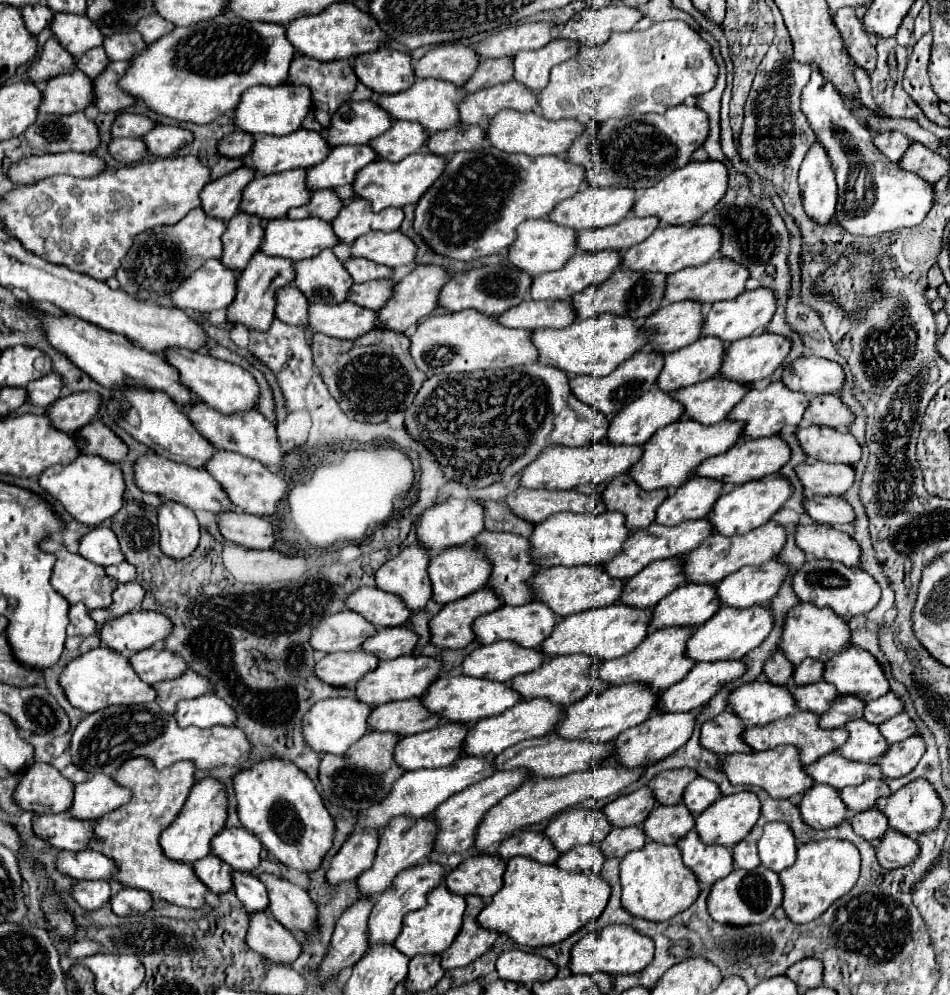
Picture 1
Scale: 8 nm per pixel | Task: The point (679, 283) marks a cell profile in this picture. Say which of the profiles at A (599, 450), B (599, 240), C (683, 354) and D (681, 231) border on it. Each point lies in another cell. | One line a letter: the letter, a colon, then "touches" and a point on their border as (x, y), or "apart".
A: apart
B: apart
C: apart
D: touches (693, 266)

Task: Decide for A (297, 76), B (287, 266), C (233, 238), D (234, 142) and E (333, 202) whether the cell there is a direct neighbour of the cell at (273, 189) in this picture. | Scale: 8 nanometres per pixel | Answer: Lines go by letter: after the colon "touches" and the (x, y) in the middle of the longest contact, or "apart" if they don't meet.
A: apart
B: apart
C: touches (254, 214)
D: apart
E: touches (300, 205)

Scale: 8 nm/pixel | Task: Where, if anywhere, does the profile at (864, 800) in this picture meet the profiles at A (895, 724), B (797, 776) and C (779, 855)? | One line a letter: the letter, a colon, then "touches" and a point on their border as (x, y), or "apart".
A: apart
B: apart
C: apart

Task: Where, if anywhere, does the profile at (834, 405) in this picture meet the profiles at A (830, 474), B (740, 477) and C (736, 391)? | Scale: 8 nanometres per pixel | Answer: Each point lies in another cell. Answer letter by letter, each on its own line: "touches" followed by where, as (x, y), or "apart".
A: apart
B: apart
C: apart

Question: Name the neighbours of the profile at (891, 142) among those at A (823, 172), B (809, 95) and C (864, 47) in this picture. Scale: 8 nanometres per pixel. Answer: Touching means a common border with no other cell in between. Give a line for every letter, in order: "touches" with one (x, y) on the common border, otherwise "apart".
A: apart
B: touches (882, 152)
C: apart

